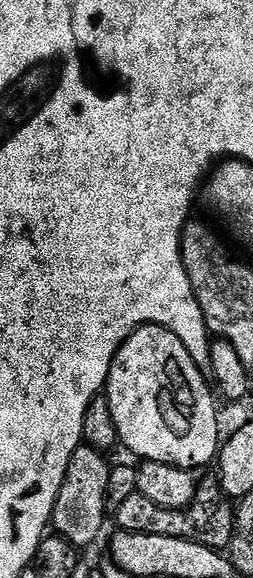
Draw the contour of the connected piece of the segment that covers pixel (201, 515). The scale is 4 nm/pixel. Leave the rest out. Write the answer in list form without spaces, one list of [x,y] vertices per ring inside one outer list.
[[[210,477],[205,484],[202,482],[198,486],[192,503],[183,511],[168,511],[147,501],[147,497],[136,494],[127,497],[127,501],[123,501],[123,505],[119,505],[115,519],[117,519],[116,526],[122,531],[147,533],[159,537],[183,537],[184,539],[194,539],[196,543],[202,543],[208,547],[225,549],[233,539],[235,511],[225,492],[222,491],[220,482],[216,478]]]

